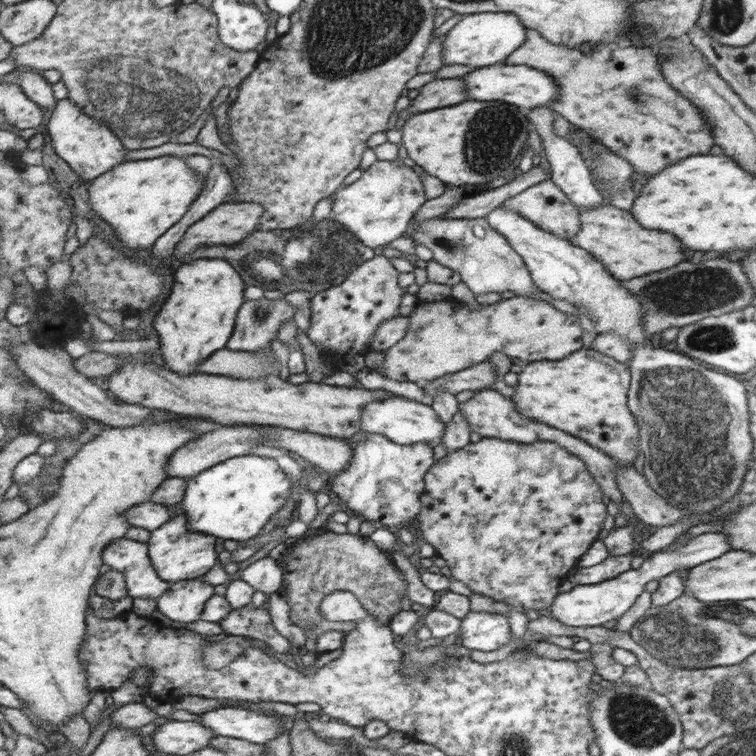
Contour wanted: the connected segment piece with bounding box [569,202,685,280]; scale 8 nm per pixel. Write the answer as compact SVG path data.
M607 202L595 208L577 208L577 210L580 227L569 241L584 249L597 262L601 262L605 270L617 280L629 280L649 272L667 270L685 260L683 254L685 248L681 248L681 244L673 234L641 228L627 210L615 208Z

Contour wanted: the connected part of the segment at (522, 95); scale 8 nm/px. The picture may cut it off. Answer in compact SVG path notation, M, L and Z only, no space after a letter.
M493 63L466 73L461 80L464 82L468 99L505 101L525 111L531 111L537 107L549 107L549 104L552 104L558 96L558 86L549 75L546 76L539 69L522 64Z

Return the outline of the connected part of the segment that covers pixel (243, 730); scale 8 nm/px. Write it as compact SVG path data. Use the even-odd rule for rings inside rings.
M241 707L213 709L199 714L199 721L212 728L216 736L239 738L262 745L277 739L284 728L292 727L291 722L286 723L279 717Z

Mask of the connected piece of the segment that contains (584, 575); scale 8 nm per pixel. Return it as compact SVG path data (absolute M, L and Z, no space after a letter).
M631 554L603 555L602 559L593 566L579 566L578 571L574 572L573 576L569 576L569 581L575 585L597 584L615 578L630 568Z

